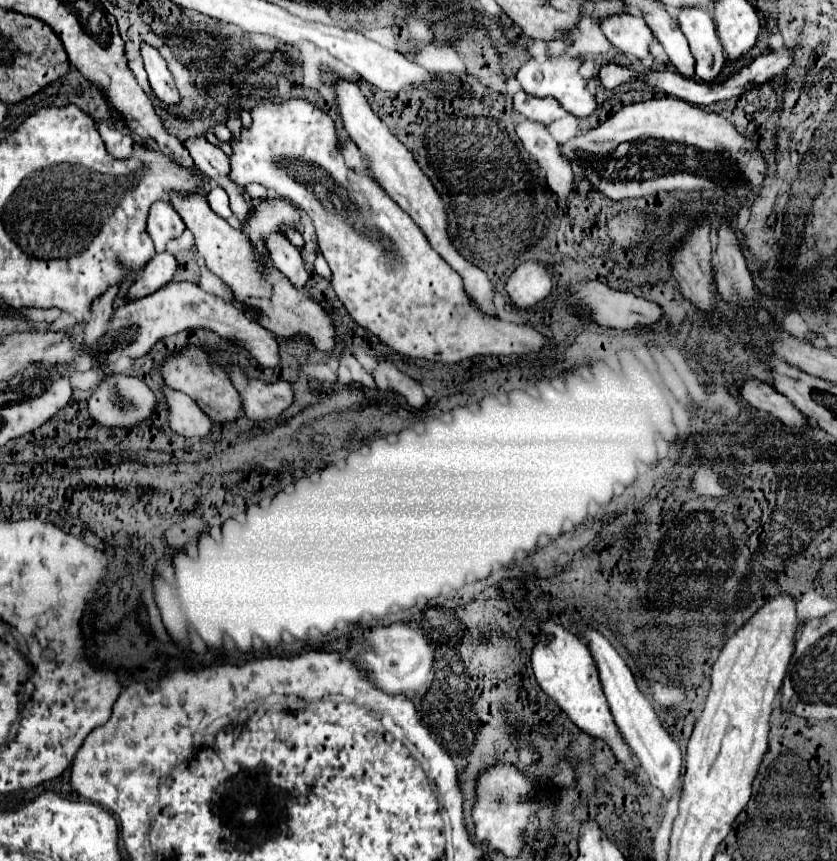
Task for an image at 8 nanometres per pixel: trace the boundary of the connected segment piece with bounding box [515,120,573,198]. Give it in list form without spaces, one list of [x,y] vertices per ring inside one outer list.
[[[531,120],[519,122],[515,126],[515,132],[521,138],[525,150],[537,160],[541,168],[545,168],[549,188],[559,198],[565,198],[573,190],[573,172],[569,160],[561,156],[561,144],[549,134],[545,124]]]

